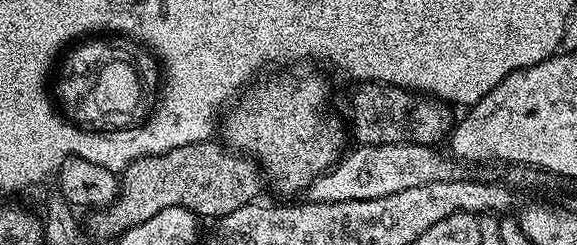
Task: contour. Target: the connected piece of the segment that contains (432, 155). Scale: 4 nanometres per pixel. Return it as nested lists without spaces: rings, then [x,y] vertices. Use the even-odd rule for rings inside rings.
[[[402,140],[382,146],[357,146],[351,150],[312,182],[307,191],[308,201],[339,204],[347,200],[379,200],[383,196],[395,196],[395,192],[407,188],[419,188],[419,184],[459,180],[467,174],[466,167],[448,153],[440,154],[440,149],[420,146],[418,142]]]

